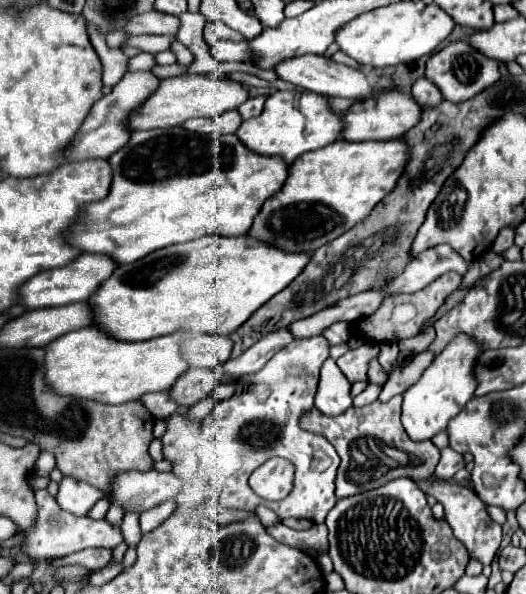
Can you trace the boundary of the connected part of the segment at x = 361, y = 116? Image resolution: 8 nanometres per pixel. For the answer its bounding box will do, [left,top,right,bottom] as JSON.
[342,90,422,142]

